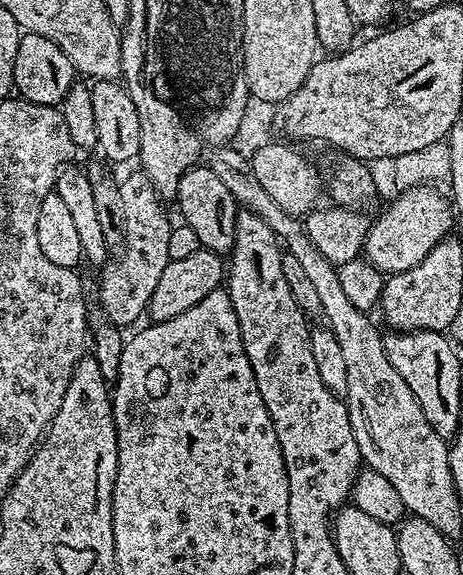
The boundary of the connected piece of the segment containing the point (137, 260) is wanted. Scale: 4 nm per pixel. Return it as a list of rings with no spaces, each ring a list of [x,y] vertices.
[[[142,169],[119,179],[121,202],[125,209],[125,245],[117,257],[103,264],[99,275],[99,301],[113,324],[131,323],[151,306],[153,289],[165,273],[169,257],[169,233],[173,220],[167,216],[164,200],[160,199],[153,181]]]

